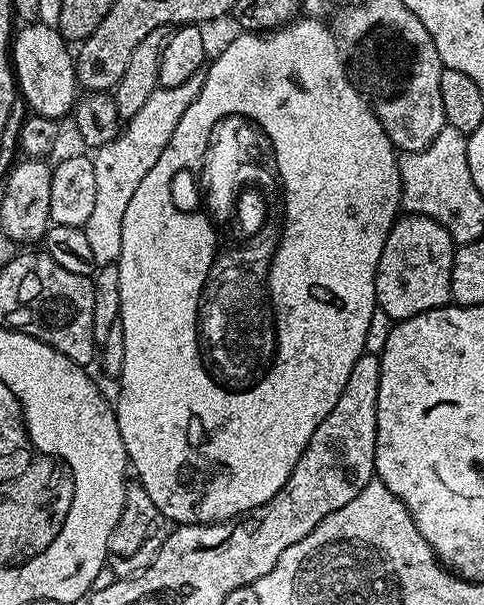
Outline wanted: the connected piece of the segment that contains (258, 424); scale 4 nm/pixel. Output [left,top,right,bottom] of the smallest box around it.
[115,17,402,524]

